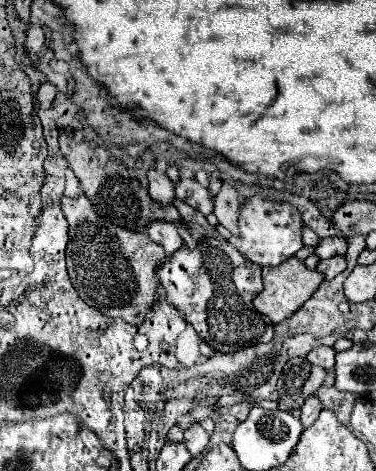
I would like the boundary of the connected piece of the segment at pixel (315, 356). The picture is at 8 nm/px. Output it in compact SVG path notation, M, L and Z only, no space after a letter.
M320 346L320 348L312 348L312 352L308 352L308 360L320 368L326 368L328 372L334 370L334 354L336 350L330 346Z

